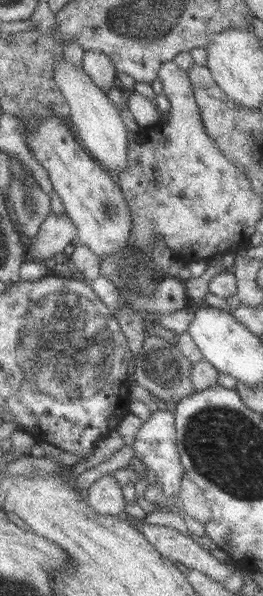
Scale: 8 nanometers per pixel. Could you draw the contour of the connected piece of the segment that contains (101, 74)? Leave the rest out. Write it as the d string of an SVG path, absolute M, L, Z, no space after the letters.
M85 51L82 65L94 84L99 86L105 93L110 88L118 87L117 77L119 74L107 54Z

